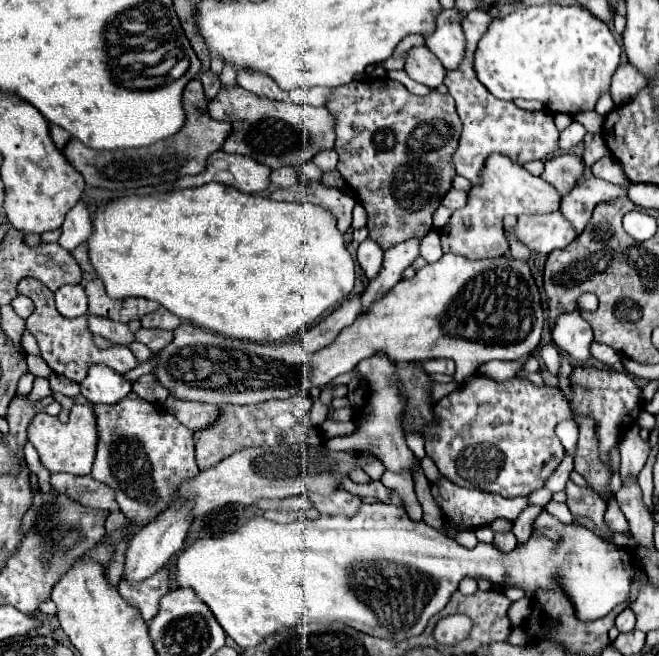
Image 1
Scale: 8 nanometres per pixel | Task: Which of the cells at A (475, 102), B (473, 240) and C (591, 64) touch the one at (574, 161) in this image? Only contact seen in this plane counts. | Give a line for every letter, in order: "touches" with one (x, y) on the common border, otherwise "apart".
A: touches (551, 156)
B: touches (551, 185)
C: apart

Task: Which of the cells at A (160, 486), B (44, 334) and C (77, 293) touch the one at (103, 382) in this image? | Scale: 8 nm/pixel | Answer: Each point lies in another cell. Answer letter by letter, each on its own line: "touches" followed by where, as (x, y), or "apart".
A: touches (114, 403)
B: touches (105, 365)
C: apart

